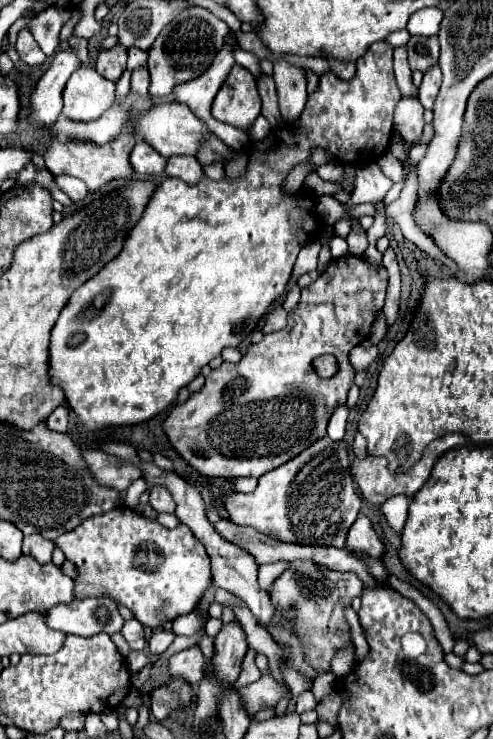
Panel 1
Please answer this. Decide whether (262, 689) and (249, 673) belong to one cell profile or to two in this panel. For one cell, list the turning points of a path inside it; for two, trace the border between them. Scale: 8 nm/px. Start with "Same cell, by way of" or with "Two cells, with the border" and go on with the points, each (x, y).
Two cells, with the border (236, 688), (246, 687), (250, 683), (255, 683), (262, 675)

